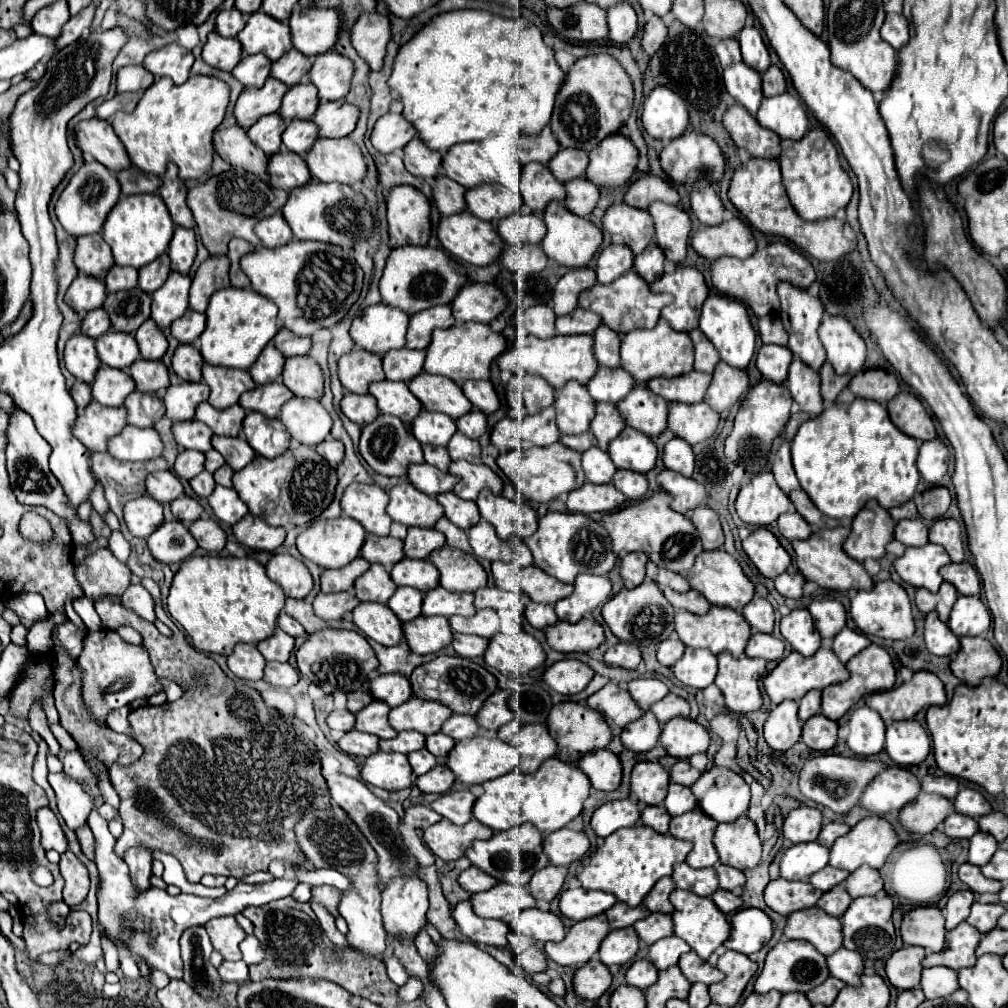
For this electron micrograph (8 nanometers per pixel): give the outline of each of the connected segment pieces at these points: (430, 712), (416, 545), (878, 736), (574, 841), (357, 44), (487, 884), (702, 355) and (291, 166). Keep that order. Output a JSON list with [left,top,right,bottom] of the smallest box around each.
[[389,696,451,734],[405,528,445,558],[847,706,885,756],[543,828,589,866],[349,12,389,70],[459,866,497,894],[689,328,719,374],[267,150,311,190]]

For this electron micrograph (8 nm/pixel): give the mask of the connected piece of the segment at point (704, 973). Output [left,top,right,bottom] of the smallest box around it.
[679,952,725,986]

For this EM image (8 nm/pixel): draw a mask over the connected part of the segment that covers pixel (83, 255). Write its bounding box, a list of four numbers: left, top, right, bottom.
[75,234,113,280]

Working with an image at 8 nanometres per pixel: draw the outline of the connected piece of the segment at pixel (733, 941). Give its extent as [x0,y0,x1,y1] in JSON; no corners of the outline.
[725,908,773,954]

